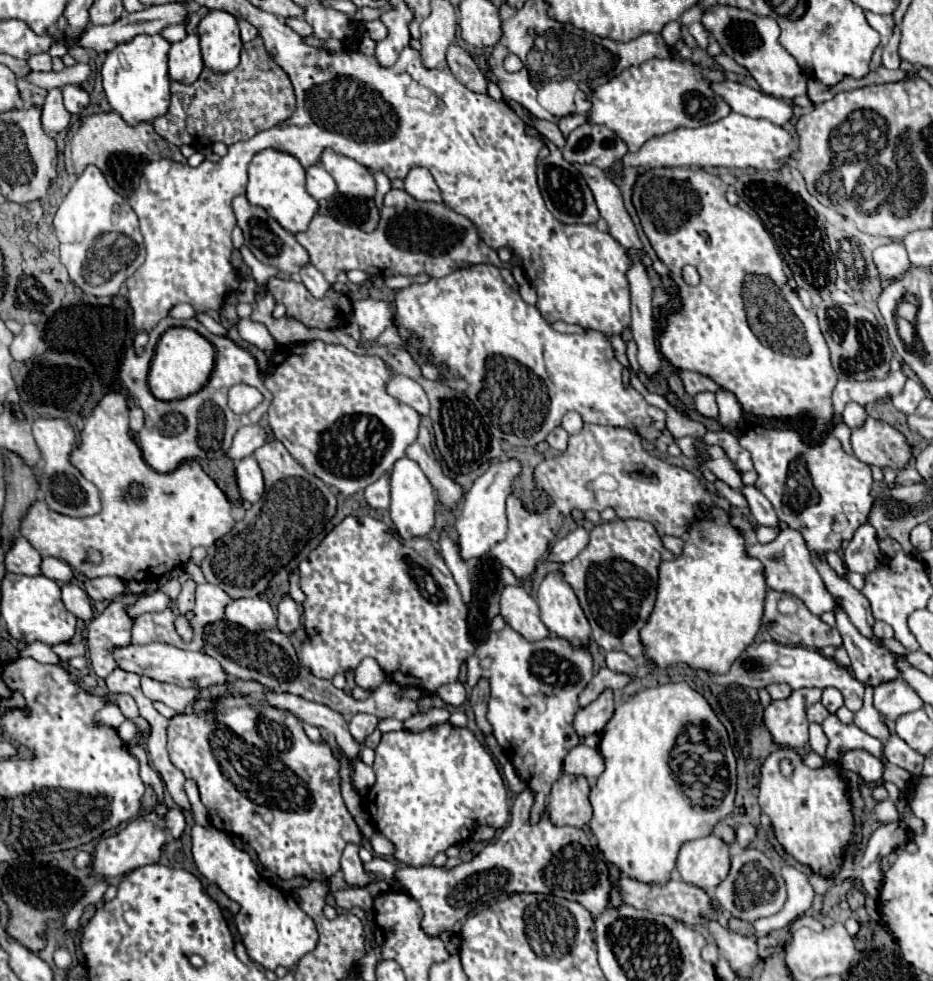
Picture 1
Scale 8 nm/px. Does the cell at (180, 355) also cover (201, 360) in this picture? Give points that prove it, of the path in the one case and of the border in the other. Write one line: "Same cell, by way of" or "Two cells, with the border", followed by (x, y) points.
Same cell, by way of (190, 356)

